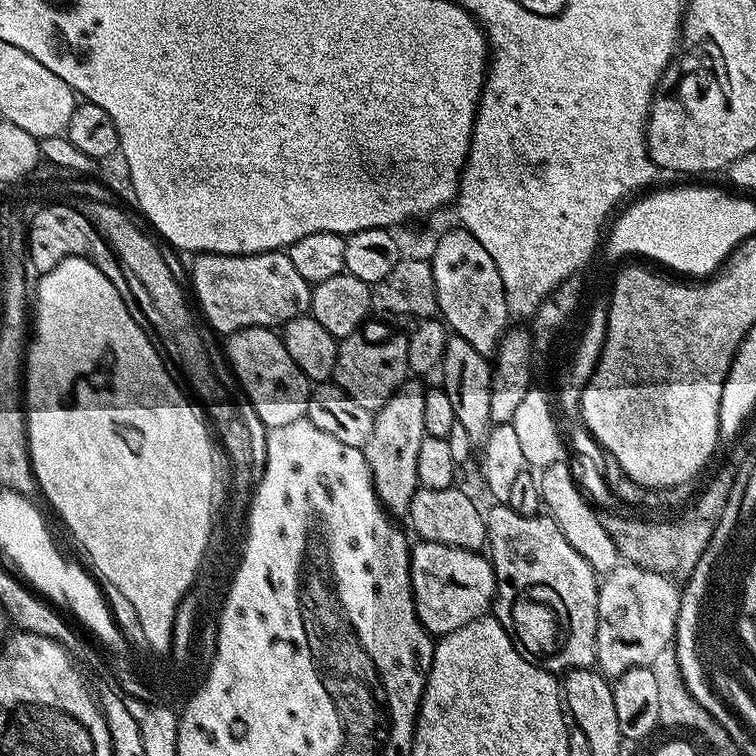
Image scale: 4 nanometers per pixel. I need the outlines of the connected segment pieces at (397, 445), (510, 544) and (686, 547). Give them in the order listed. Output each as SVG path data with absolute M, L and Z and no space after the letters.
M405 383L400 391L395 392L383 406L376 409L372 417L370 438L364 443L362 449L364 458L370 466L376 497L396 518L403 517L407 513L420 483L418 446L422 446L425 437L422 422L425 389L412 383Z
M493 503L491 507L484 518L484 525L488 527L486 555L492 561L496 579L496 596L492 600L491 615L496 617L502 630L506 630L510 642L514 642L514 650L518 650L526 662L534 662L534 666L545 668L553 674L567 674L574 668L593 667L596 664L600 586L598 575L590 562L570 546L551 514L518 514L518 510L508 503Z
M610 512L599 515L600 524L612 537L619 557L627 563L651 572L662 573L678 580L686 580L692 575L693 567L711 545L715 537L715 523L708 519L684 520L684 522L654 522Z

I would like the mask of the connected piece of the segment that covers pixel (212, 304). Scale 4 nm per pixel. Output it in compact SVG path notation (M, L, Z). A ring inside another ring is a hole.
M277 250L275 252L259 252L258 254L250 254L249 256L227 256L226 254L214 254L213 252L202 252L202 253L199 253L199 255L197 255L193 260L196 260L196 261L194 261L192 264L192 288L193 289L191 288L191 291L194 293L194 300L195 300L195 303L198 305L198 308L199 308L198 303L200 303L200 308L202 311L204 311L204 316L206 319L208 319L209 326L212 327L213 330L216 332L224 332L223 334L231 334L233 332L237 332L238 330L242 330L243 328L275 329L277 326L284 325L284 323L287 322L287 320L293 320L294 318L298 318L299 316L305 315L305 313L307 313L309 309L311 309L312 307L312 288L306 282L306 278L302 278L302 274L298 274L298 270L294 267L294 262L290 262L290 258L288 257L287 251Z

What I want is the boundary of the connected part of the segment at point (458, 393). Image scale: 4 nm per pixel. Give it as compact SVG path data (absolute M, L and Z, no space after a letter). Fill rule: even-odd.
M455 334L449 335L446 340L444 357L440 359L438 377L440 376L441 381L439 380L439 383L454 406L456 422L461 423L463 429L467 431L473 446L483 445L494 422L490 414L492 369L493 365L489 357L478 354L478 350L474 350L474 346L466 342L466 338Z

